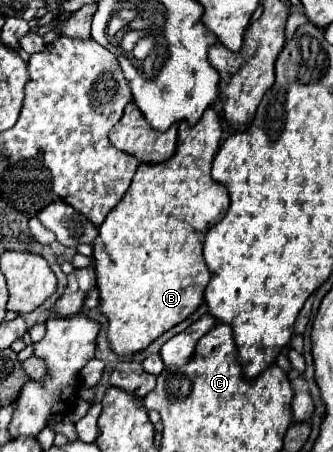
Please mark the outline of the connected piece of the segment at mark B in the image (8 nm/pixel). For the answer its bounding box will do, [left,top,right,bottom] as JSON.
[93,107,229,357]

